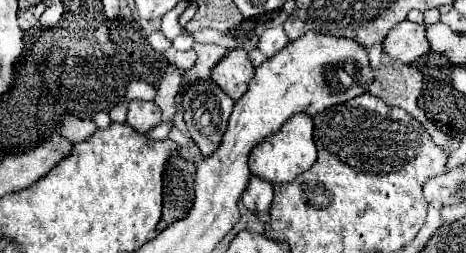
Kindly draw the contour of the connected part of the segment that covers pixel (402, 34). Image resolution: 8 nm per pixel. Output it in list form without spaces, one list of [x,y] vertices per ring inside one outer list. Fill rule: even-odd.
[[[402,20],[396,24],[386,38],[382,40],[382,52],[394,60],[400,60],[404,64],[410,64],[418,60],[422,54],[430,52],[428,40],[424,36],[424,26],[412,24],[408,20]]]

